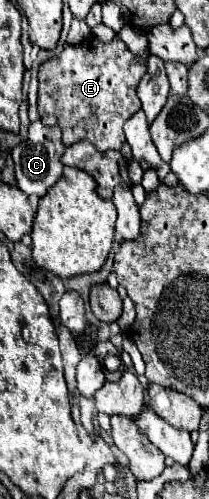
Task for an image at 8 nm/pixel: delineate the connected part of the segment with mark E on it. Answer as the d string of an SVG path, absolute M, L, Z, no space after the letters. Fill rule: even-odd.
M87 36L77 46L65 46L57 58L49 58L39 66L39 116L45 126L59 126L63 132L63 144L71 146L79 140L87 140L97 146L99 152L119 150L125 142L123 124L141 110L141 102L135 94L139 80L145 74L145 62L129 52L121 38L101 42L95 36Z

